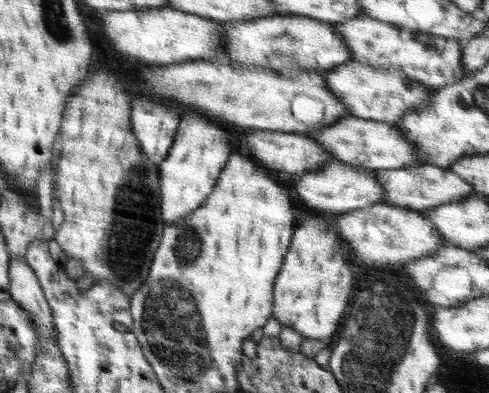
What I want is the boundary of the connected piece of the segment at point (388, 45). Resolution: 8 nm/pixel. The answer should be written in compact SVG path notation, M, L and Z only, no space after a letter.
M368 16L333 24L333 27L350 48L351 59L358 63L384 69L398 69L410 79L433 89L458 83L466 77L461 60L464 48L453 39L443 39L418 30L397 27Z

